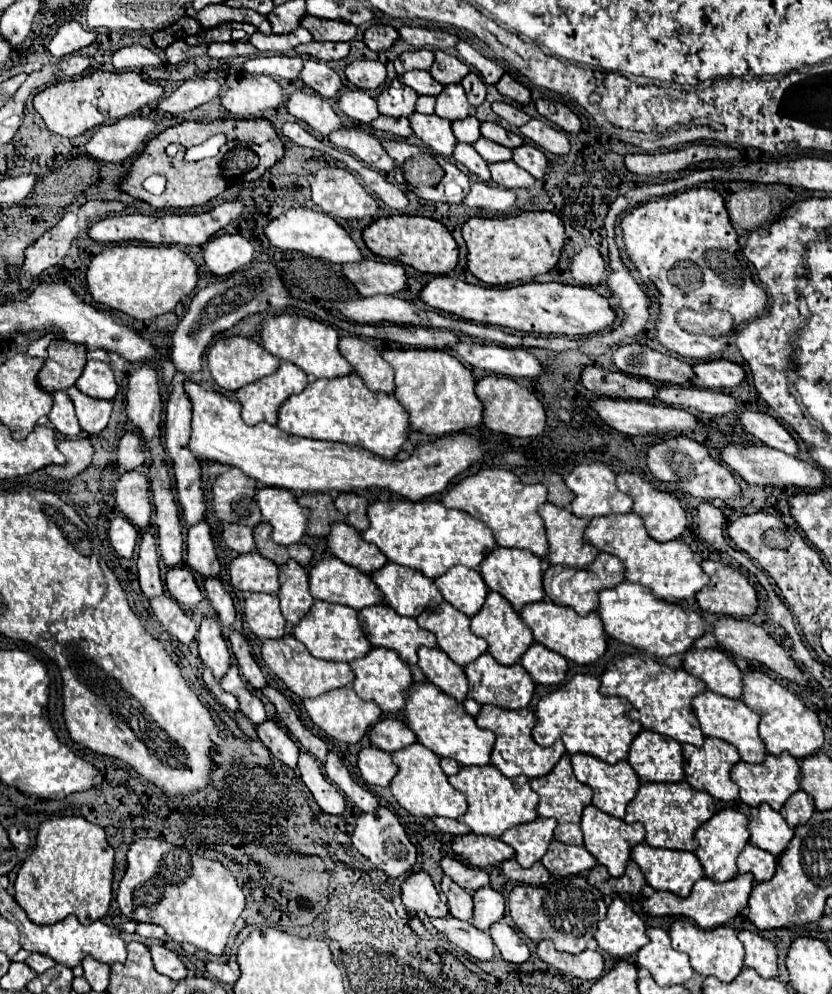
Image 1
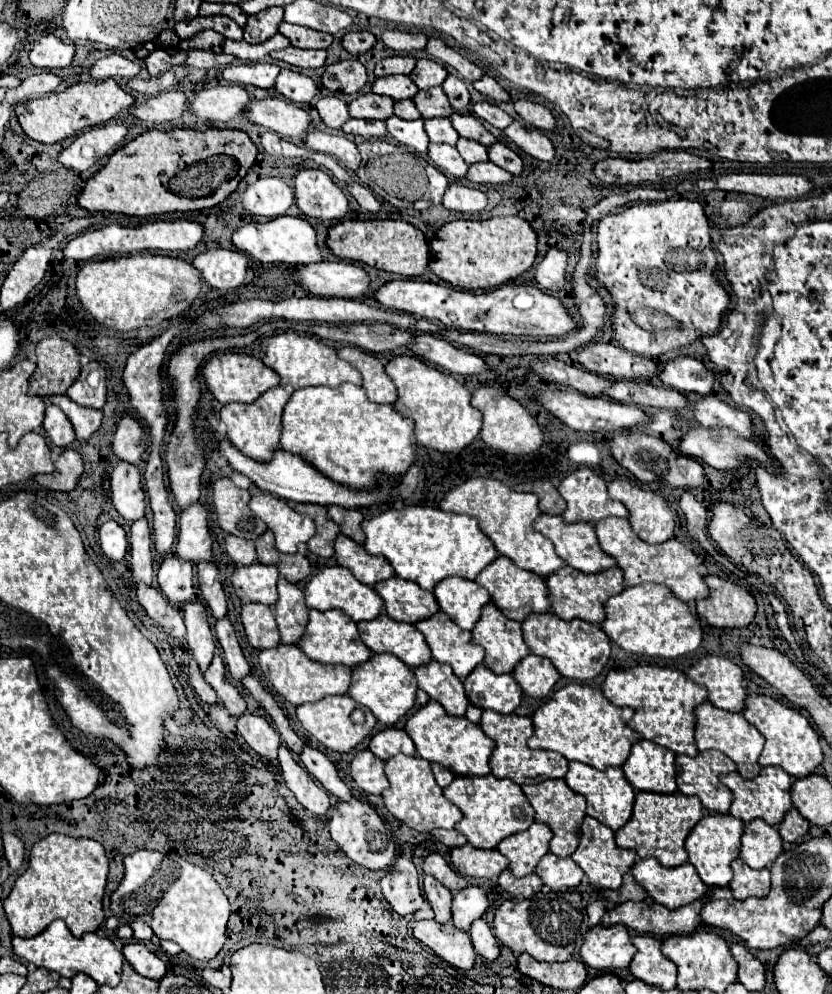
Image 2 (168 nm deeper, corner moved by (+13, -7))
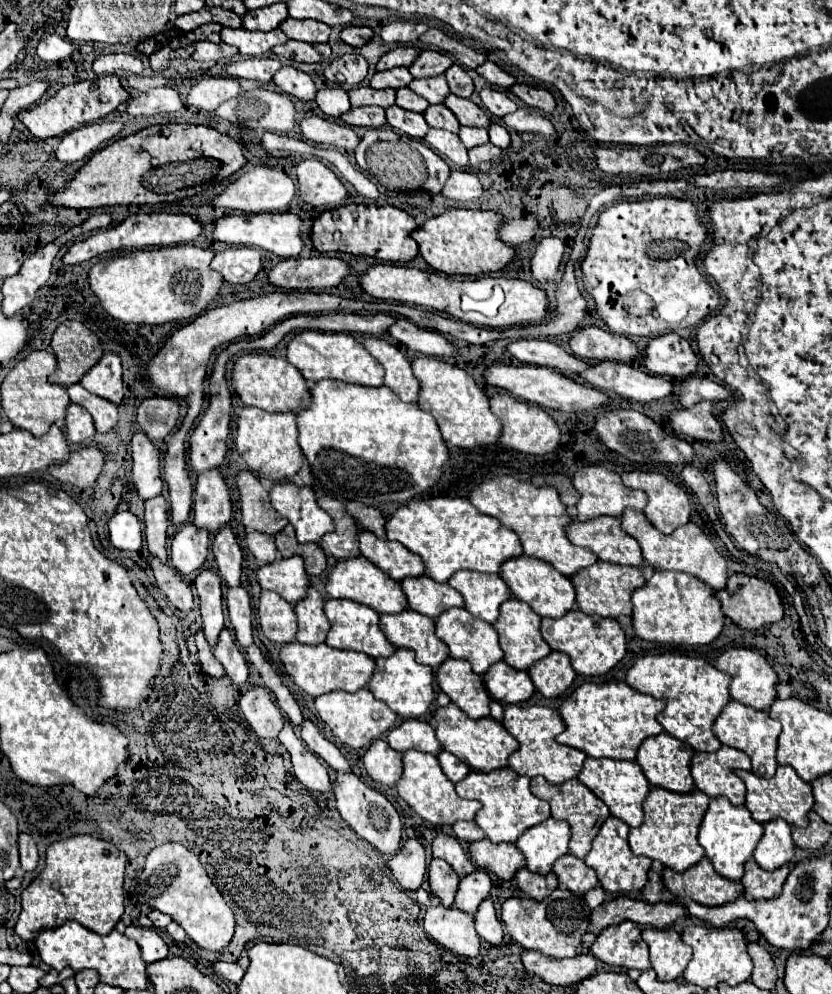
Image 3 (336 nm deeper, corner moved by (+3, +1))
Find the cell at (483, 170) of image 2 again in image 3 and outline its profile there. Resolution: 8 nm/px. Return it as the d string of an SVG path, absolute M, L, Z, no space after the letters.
M484 144L484 146L474 146L468 150L468 158L470 158L470 164L478 164L478 162L488 162L492 158L498 158L502 154L500 148L496 148L494 144Z

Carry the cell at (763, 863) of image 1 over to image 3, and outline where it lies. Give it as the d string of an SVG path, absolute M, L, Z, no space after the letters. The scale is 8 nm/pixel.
M754 860L746 862L746 874L742 876L744 894L752 896L754 900L762 898L776 898L782 892L782 886L790 874L790 866L776 868L776 872L762 870Z

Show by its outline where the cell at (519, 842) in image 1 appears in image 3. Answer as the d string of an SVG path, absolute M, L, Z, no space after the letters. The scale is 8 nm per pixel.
M548 818L546 822L526 830L516 846L526 856L526 868L530 872L546 876L558 858L568 854L570 824L566 820Z

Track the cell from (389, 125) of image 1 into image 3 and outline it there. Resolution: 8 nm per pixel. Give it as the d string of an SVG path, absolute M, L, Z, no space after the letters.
M358 106L350 108L340 116L340 120L348 126L366 126L366 128L382 128L386 126L384 110L380 106Z

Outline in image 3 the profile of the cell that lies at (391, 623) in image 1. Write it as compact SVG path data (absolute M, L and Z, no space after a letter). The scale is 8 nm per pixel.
M414 610L380 616L380 628L396 648L412 648L420 664L432 668L448 658L448 646L436 636L434 620Z

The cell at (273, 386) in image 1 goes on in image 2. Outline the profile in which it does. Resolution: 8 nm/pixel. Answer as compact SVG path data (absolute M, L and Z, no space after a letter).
M282 384L266 390L258 400L254 400L252 404L242 404L242 402L230 402L226 406L222 406L220 410L220 420L226 426L226 436L230 442L234 442L234 446L244 452L246 456L252 456L256 460L270 460L272 458L272 450L276 450L280 446L278 438L280 438L280 418L282 418L282 408L284 404L290 400L290 394L286 392L286 388Z

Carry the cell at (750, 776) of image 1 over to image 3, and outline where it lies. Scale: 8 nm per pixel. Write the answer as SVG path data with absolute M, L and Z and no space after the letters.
M778 766L776 774L772 778L760 778L760 776L754 776L752 772L744 772L744 770L736 770L736 776L742 778L742 782L748 788L744 806L750 810L750 814L756 822L766 824L776 818L782 818L790 826L802 826L802 828L808 826L808 812L814 806L812 786L806 784L804 780L800 780L798 774L790 766Z

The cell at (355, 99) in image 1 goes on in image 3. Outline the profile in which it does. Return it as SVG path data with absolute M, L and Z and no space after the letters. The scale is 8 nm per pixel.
M330 86L330 88L318 90L316 92L316 104L330 118L338 118L340 114L350 110L348 92L342 86Z

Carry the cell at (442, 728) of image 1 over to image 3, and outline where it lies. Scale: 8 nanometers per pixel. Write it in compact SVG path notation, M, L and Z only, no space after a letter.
M452 702L446 708L438 710L438 714L434 716L434 724L436 724L436 736L438 736L438 740L446 746L444 750L456 754L472 770L490 772L490 770L496 770L496 768L508 768L508 756L518 750L516 738L500 722L496 722L492 718L470 720Z

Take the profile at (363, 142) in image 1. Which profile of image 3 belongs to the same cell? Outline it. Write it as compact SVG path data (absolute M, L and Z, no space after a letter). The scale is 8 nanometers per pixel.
M308 116L308 118L302 118L298 124L300 124L304 138L308 142L314 142L314 144L354 150L360 142L360 138L356 136L356 132L350 126L338 124L336 120L326 120L320 116Z

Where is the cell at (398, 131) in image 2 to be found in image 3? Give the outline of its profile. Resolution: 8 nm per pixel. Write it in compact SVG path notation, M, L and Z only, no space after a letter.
M388 106L386 108L386 122L396 128L398 132L406 134L406 136L412 136L416 140L422 140L422 136L428 132L428 124L424 120L422 114L416 114L416 112L408 112L400 106Z

